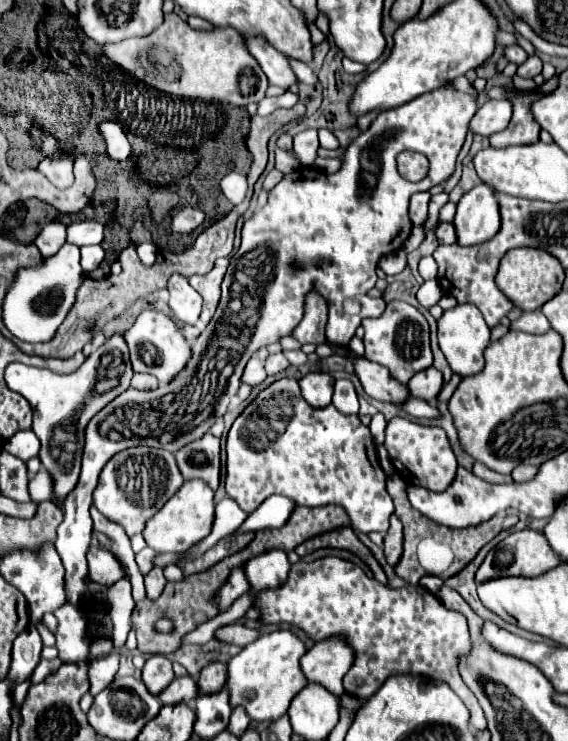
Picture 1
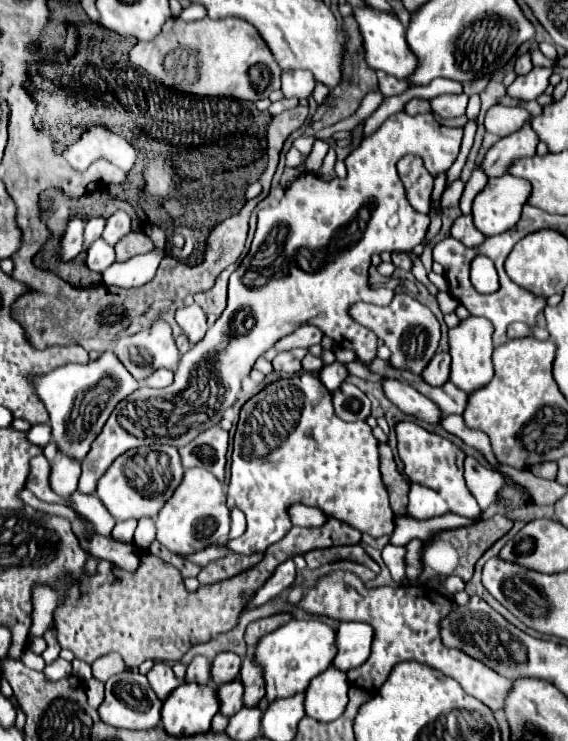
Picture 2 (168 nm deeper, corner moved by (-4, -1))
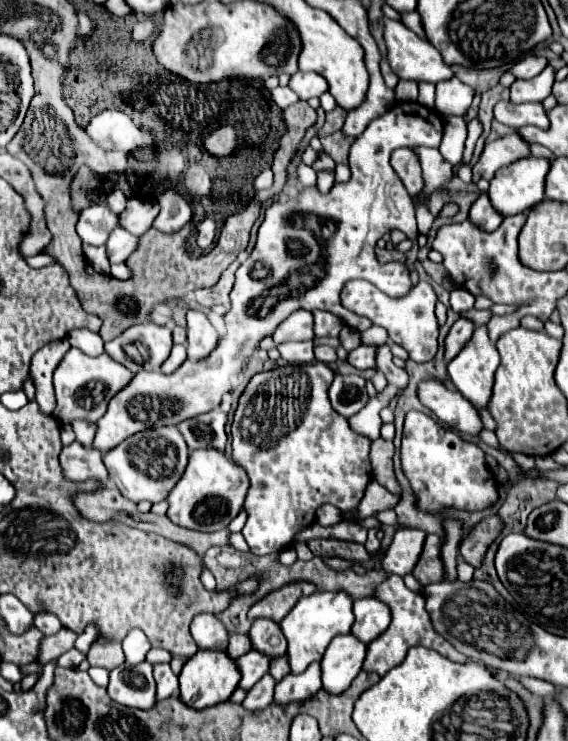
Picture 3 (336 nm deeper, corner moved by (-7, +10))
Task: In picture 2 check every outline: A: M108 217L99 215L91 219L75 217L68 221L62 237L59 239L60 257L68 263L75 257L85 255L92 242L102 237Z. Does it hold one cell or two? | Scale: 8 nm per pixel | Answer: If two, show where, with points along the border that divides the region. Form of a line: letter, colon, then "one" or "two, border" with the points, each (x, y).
A: two, border (85, 220), (83, 238), (87, 247)

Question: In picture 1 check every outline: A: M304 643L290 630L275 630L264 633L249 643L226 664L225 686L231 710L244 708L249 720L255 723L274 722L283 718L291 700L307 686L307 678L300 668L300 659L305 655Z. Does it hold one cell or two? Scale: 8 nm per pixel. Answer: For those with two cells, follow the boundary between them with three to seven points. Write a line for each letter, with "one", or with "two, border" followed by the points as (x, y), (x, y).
A: one

